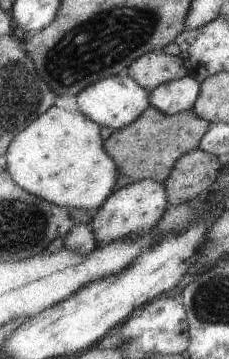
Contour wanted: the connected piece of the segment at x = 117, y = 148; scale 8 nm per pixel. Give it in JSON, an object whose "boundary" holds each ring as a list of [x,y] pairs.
{"boundary":[[[154,106],[148,107],[134,123],[116,130],[106,140],[107,152],[119,167],[119,190],[146,178],[166,184],[175,163],[186,153],[199,147],[212,127],[211,121],[200,117],[193,109],[171,116]]]}

